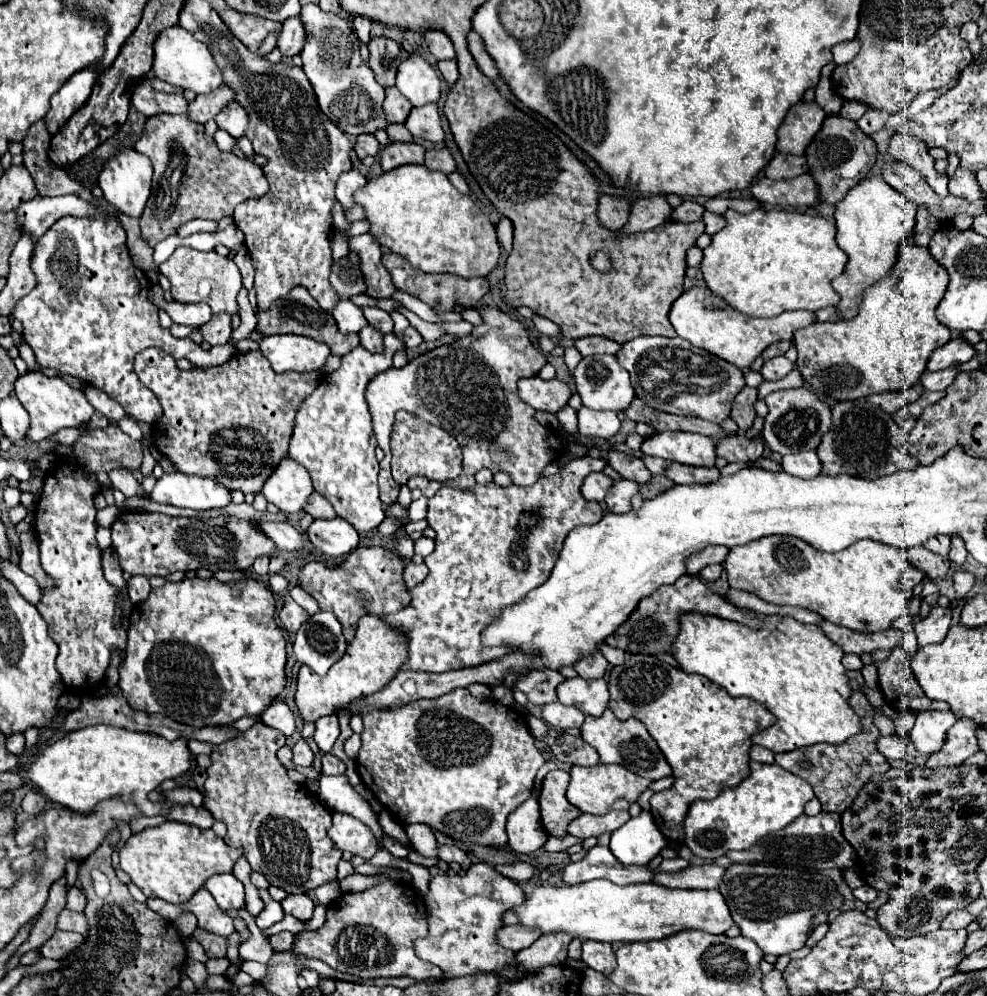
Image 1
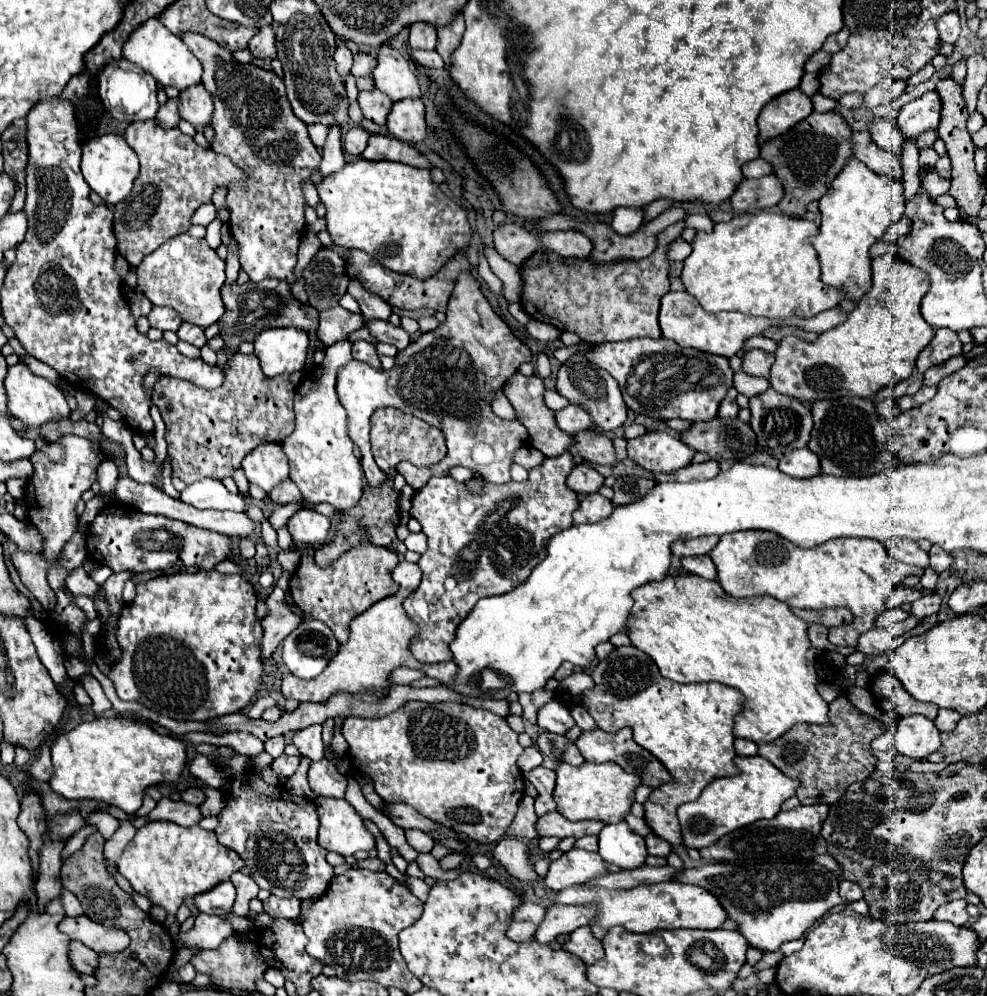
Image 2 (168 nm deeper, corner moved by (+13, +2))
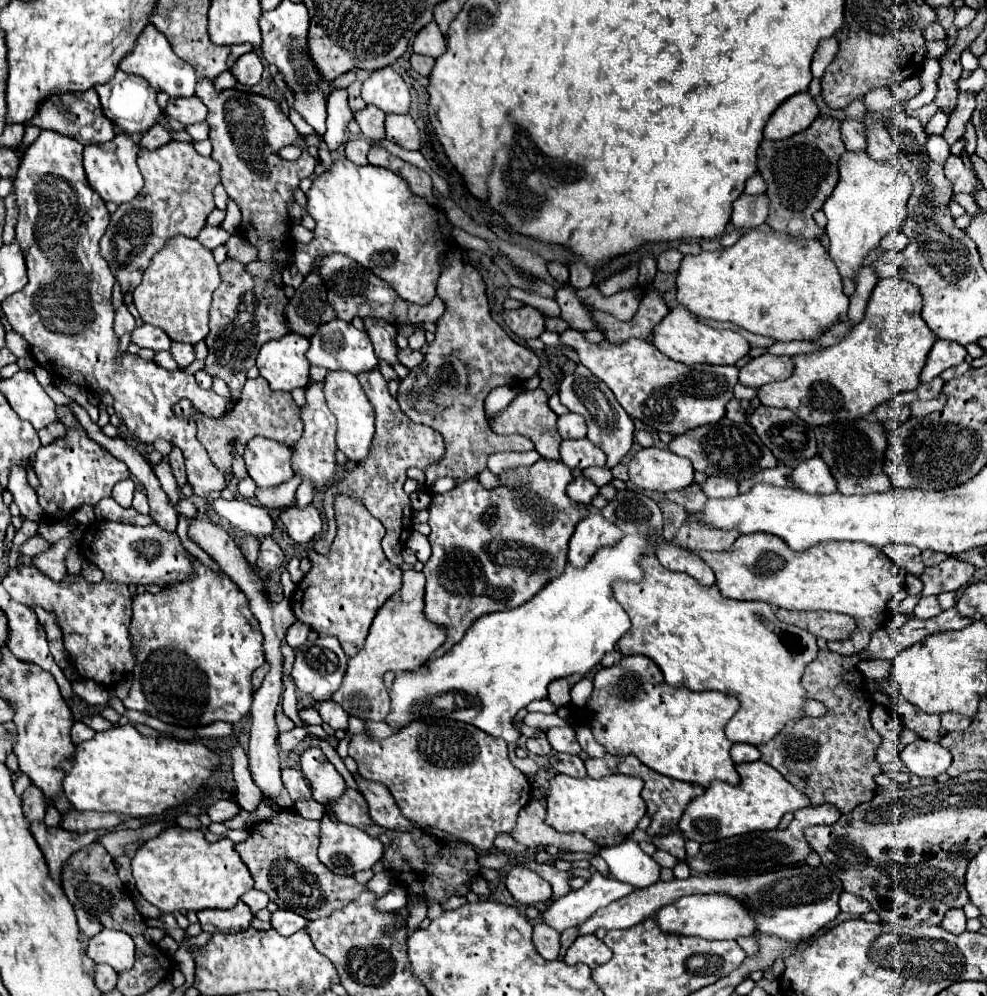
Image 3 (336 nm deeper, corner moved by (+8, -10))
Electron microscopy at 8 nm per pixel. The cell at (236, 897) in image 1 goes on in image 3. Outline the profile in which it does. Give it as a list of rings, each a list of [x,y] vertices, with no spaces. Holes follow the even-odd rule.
[[[239,900],[235,908],[229,910],[201,910],[197,912],[199,924],[205,932],[217,934],[217,932],[241,932],[249,928],[249,922],[253,918],[251,910]]]

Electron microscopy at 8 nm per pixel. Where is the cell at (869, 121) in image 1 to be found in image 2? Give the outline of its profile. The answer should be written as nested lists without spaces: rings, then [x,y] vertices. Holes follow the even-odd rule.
[[[884,78],[880,84],[876,84],[868,94],[866,94],[866,110],[874,110],[878,106],[884,106],[892,100],[896,100],[904,90],[906,90],[908,82],[906,80],[896,80],[896,78]]]

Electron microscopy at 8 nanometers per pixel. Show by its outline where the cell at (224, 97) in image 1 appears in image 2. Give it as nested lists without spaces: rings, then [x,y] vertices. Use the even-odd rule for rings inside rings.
[[[168,100],[164,106],[160,106],[160,110],[156,114],[156,122],[160,126],[164,126],[164,128],[172,128],[174,126],[176,128],[178,120],[180,120],[180,114],[178,114],[176,100]]]

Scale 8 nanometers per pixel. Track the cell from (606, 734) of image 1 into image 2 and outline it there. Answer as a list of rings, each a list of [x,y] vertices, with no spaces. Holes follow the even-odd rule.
[[[600,728],[592,730],[592,732],[582,732],[582,736],[578,738],[576,742],[578,750],[582,752],[582,756],[588,760],[588,762],[594,762],[594,764],[602,764],[602,762],[616,762],[618,766],[622,766],[626,772],[634,772],[642,778],[642,784],[646,784],[648,788],[658,788],[666,782],[672,780],[672,776],[668,774],[668,770],[664,768],[664,764],[654,758],[652,754],[648,754],[644,748],[640,748],[634,740],[632,740],[632,730],[630,728],[622,728],[620,732],[616,734],[606,734],[602,732]]]

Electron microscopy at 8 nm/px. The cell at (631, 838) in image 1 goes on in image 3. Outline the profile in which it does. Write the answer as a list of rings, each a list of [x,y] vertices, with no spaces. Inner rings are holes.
[[[631,838],[609,848],[601,848],[599,854],[607,862],[609,872],[621,882],[629,882],[635,888],[645,888],[659,882],[661,866]]]

